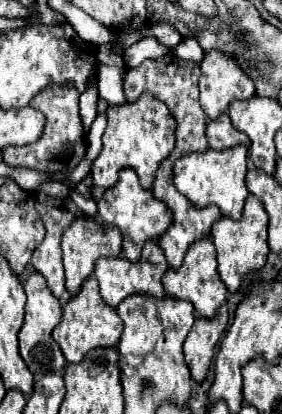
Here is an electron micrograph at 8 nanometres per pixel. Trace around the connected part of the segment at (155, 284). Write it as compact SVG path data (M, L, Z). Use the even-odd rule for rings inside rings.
M147 241L145 247L143 247L143 253L141 253L141 259L137 263L131 263L129 259L123 259L123 257L117 257L117 259L99 259L95 263L95 277L99 281L99 291L101 291L101 297L105 299L105 303L109 307L117 307L123 299L131 297L131 295L151 295L155 299L165 299L165 291L163 291L163 275L167 273L169 269L169 263L163 255L163 249L159 249L157 241Z

